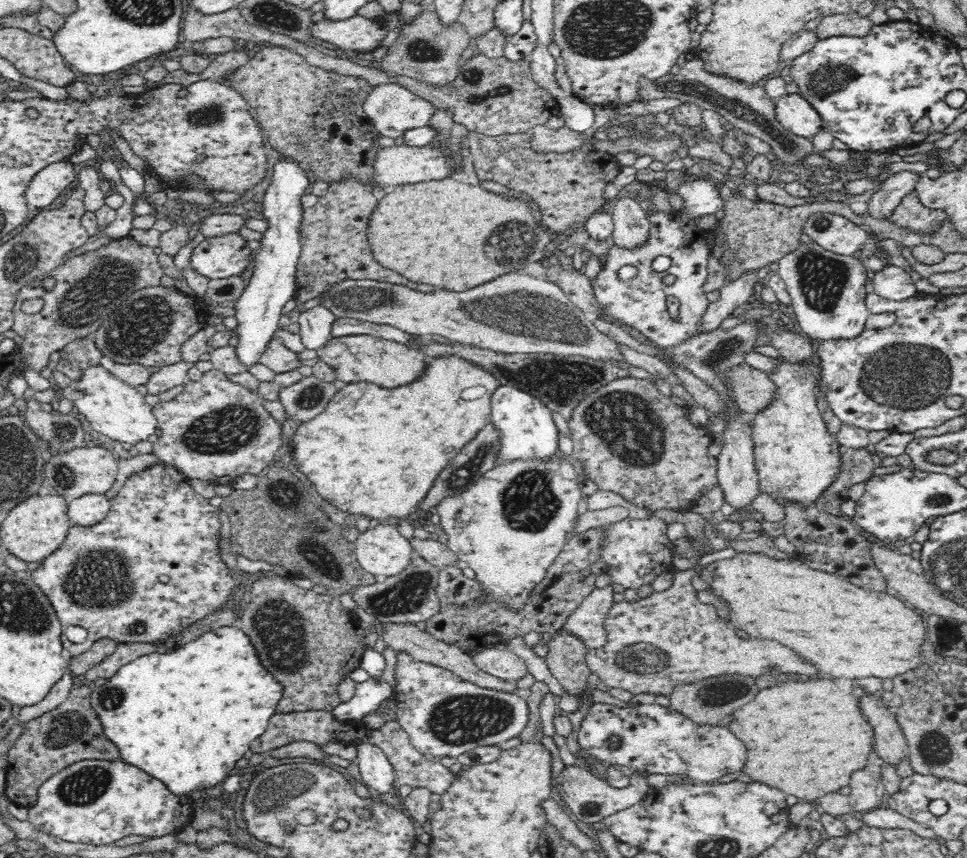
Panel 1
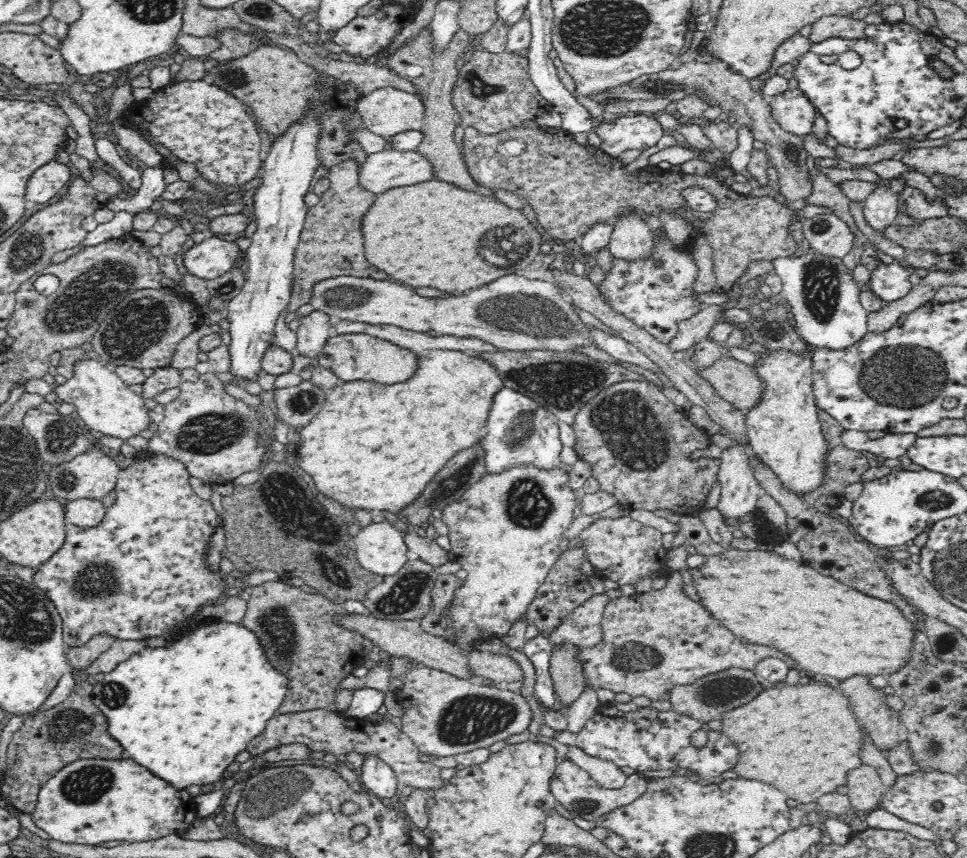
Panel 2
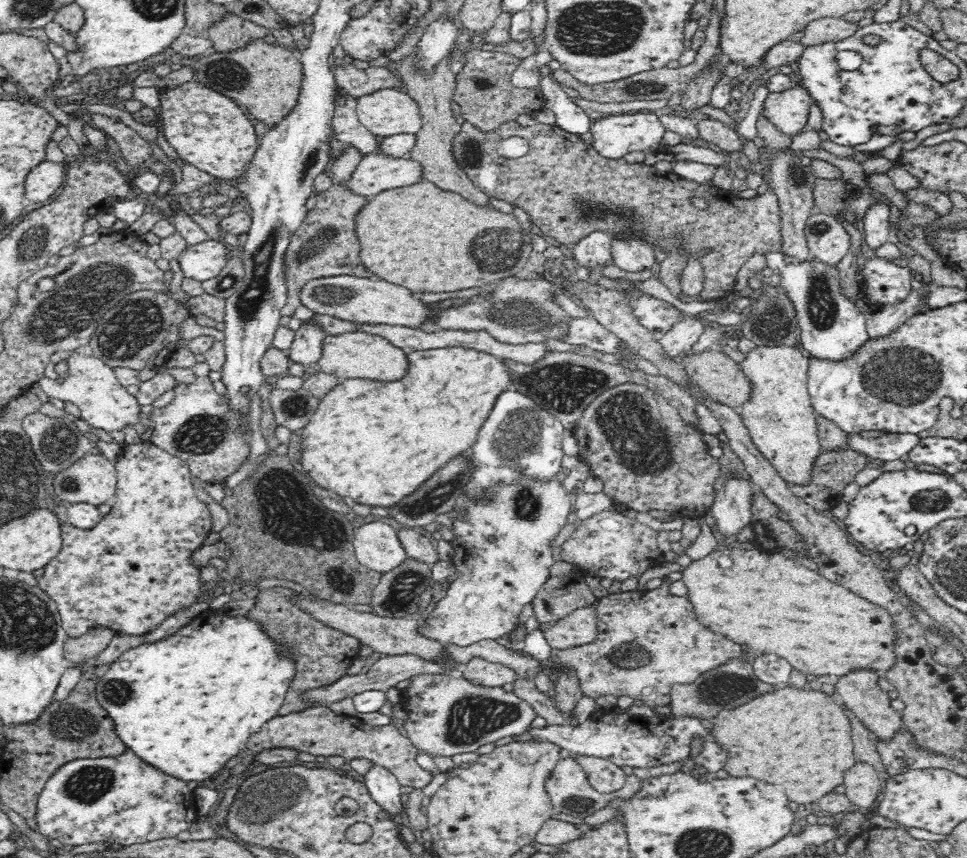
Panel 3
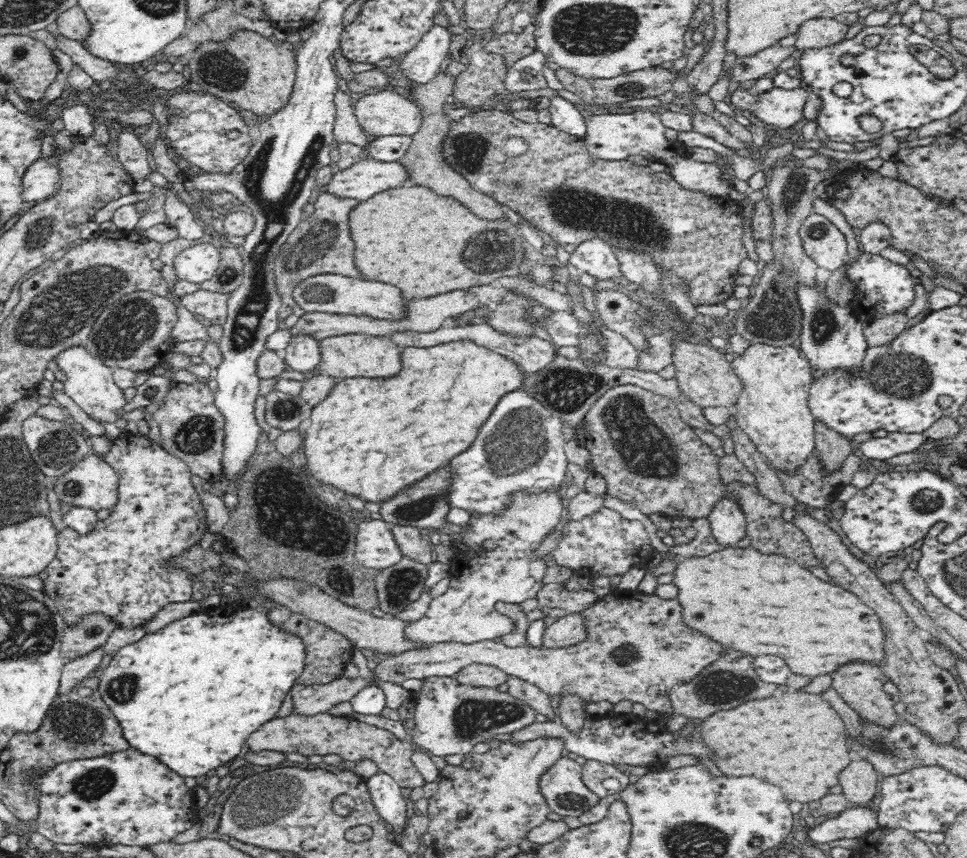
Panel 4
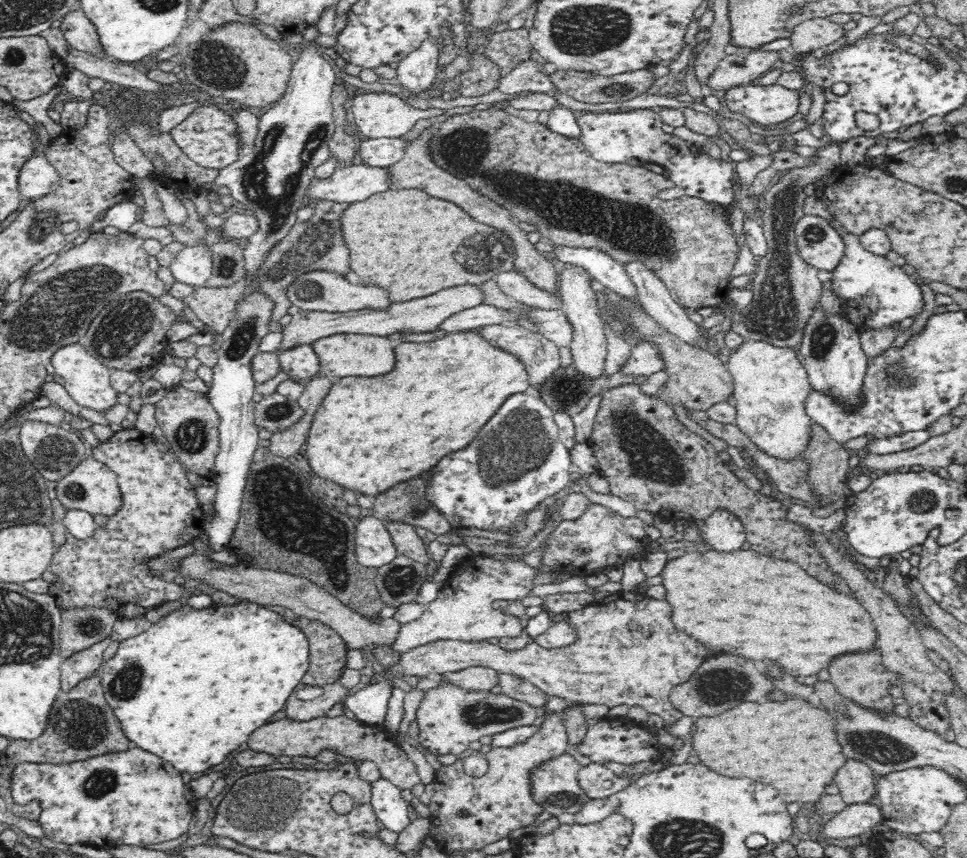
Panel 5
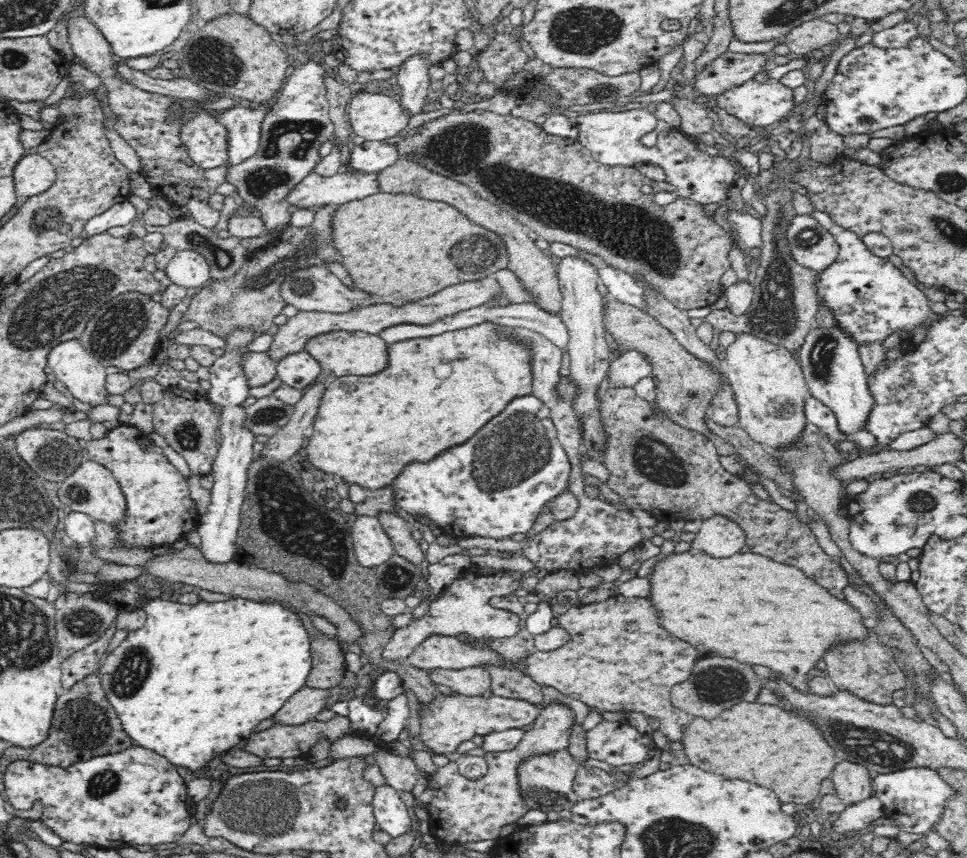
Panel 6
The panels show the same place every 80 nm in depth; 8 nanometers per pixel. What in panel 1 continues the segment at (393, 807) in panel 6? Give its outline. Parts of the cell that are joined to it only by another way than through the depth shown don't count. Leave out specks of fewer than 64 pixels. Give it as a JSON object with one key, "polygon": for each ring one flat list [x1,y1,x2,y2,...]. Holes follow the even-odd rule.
{"polygon":[[370,741,354,744,356,759,363,784,376,795,384,794,395,787,395,774,386,753]]}

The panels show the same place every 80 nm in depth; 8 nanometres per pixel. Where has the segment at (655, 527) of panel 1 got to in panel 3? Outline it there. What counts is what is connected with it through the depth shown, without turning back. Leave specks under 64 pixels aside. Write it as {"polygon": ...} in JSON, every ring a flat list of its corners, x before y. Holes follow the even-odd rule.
{"polygon":[[606,510,580,524,580,528,561,545,561,559,575,565,575,569,583,574,622,583,666,562,664,554,657,547,656,536,656,531,640,521,628,518,622,512]]}

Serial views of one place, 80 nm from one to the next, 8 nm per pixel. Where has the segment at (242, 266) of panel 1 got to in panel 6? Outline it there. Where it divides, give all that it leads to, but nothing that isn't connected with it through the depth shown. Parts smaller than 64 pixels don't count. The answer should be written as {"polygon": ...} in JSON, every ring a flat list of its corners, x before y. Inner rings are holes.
{"polygon":[[179,250,164,269,171,282,186,288,204,286,210,280,210,265,200,251]]}

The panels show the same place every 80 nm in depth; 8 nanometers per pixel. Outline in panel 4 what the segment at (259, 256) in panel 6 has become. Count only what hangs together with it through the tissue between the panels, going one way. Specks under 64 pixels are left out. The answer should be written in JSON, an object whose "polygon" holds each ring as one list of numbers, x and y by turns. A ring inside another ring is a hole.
{"polygon":[[321,190,314,203,314,213,305,217,298,228,288,237,284,248,276,260,276,285,282,295,279,318,285,319,294,314,298,306,294,299,294,289,306,278,320,274,340,274,354,278,363,278,362,271,356,267,356,243,350,229,351,213,359,206,356,198,340,197,336,193],[198,290,194,294,189,294,180,298,180,305,192,314,200,314,211,324,222,326,226,318,226,308,229,293,208,292]]}

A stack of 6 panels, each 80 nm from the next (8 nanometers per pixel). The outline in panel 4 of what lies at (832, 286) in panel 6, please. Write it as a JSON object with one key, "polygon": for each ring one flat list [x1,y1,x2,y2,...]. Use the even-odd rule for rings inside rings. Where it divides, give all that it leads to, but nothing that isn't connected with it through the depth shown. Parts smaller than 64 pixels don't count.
{"polygon":[[861,251,856,260,846,264,848,280,854,286,854,298,851,302,856,314,864,323,883,315,899,310,907,310,915,299,914,274,909,272,905,265,896,264,882,257,880,254,870,254]]}

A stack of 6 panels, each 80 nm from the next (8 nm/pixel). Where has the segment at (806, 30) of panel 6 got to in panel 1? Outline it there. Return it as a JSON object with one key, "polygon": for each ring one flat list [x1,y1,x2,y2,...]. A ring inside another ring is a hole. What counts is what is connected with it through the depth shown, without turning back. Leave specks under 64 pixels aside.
{"polygon":[[858,12,830,15,822,17,816,28,818,37,830,38,832,35,840,36,864,36,872,30,872,20,866,16,860,16]]}

